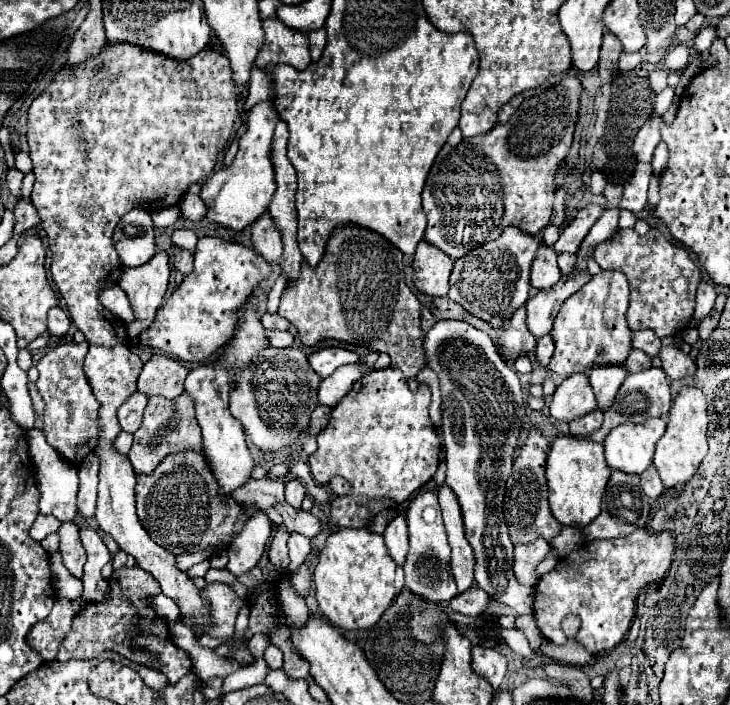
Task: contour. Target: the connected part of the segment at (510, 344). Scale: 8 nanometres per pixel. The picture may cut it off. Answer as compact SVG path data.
M519 307L509 323L499 331L499 353L507 363L515 363L521 355L529 355L535 349L535 337L525 323L525 307Z

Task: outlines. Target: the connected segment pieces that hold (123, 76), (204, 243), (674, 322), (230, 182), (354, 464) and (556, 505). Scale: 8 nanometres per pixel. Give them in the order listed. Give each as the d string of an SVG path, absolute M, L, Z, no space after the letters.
M109 41L95 57L81 61L79 65L63 65L55 73L49 87L31 103L27 111L29 157L37 177L31 203L39 211L41 227L49 237L49 249L53 253L51 277L67 303L71 321L79 331L83 331L85 341L89 343L83 371L89 379L93 395L101 405L97 417L99 443L95 449L101 463L95 519L97 525L119 543L121 551L133 555L139 567L157 577L161 591L181 607L181 613L191 613L191 609L195 609L195 613L205 613L205 605L199 601L199 589L193 585L187 573L177 569L175 555L159 547L141 527L135 513L135 473L127 455L121 455L113 445L115 437L121 433L117 409L137 391L137 377L143 371L143 361L123 343L129 341L125 323L103 309L99 293L107 287L115 287L123 273L123 265L111 241L119 219L135 207L143 207L149 213L155 211L157 205L159 209L173 207L181 201L193 183L205 181L213 173L217 155L225 151L229 143L237 115L239 105L235 101L235 91L231 89L229 61L225 53L219 53L213 45L207 45L187 61L177 61L139 45Z
M203 237L195 251L195 269L173 291L173 297L157 309L157 315L141 335L141 345L157 347L187 363L201 363L223 347L237 323L237 309L255 287L271 273L271 265L251 247L217 237Z
M653 227L643 237L633 229L619 229L611 239L603 241L595 249L593 259L601 269L621 271L629 279L631 303L627 309L627 323L633 331L653 329L659 337L667 337L689 325L695 309L695 293L701 283L701 271L689 253L667 241L659 229Z
M273 101L257 103L245 113L247 113L247 119L243 123L247 131L241 137L237 157L229 167L213 173L203 183L203 189L201 189L203 201L207 205L207 219L237 231L245 229L259 217L259 213L267 211L271 197L275 193L275 169L271 161L271 149L273 149L273 133L275 133L279 115L275 111Z
M389 367L365 373L365 377L355 381L351 391L333 407L325 431L317 435L319 447L309 455L309 467L319 485L327 485L335 475L341 475L351 483L351 493L347 497L335 497L331 501L331 519L335 525L365 527L377 511L403 503L433 477L439 465L439 437L429 419L429 401L431 389L427 385L421 385L419 391L413 393L399 369Z
M557 435L551 443L545 467L549 487L547 501L553 517L557 517L561 525L571 527L585 527L587 523L591 523L601 511L601 497L609 475L611 469L605 463L601 443L595 443L591 439L579 439L573 435Z

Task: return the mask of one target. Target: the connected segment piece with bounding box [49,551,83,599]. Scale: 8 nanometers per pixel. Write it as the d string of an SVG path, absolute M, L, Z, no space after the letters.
M59 551L49 553L49 563L51 563L51 581L53 581L55 589L57 589L57 597L61 597L61 599L81 597L83 583L81 583L81 579L73 577L67 571L67 567L63 565L63 559L61 559Z

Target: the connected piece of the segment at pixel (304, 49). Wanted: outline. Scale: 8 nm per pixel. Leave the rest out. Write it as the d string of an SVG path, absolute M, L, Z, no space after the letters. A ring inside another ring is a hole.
M269 17L263 21L265 43L259 53L259 67L275 67L275 65L291 65L299 71L307 69L311 63L309 41L307 35L289 29L277 17Z

